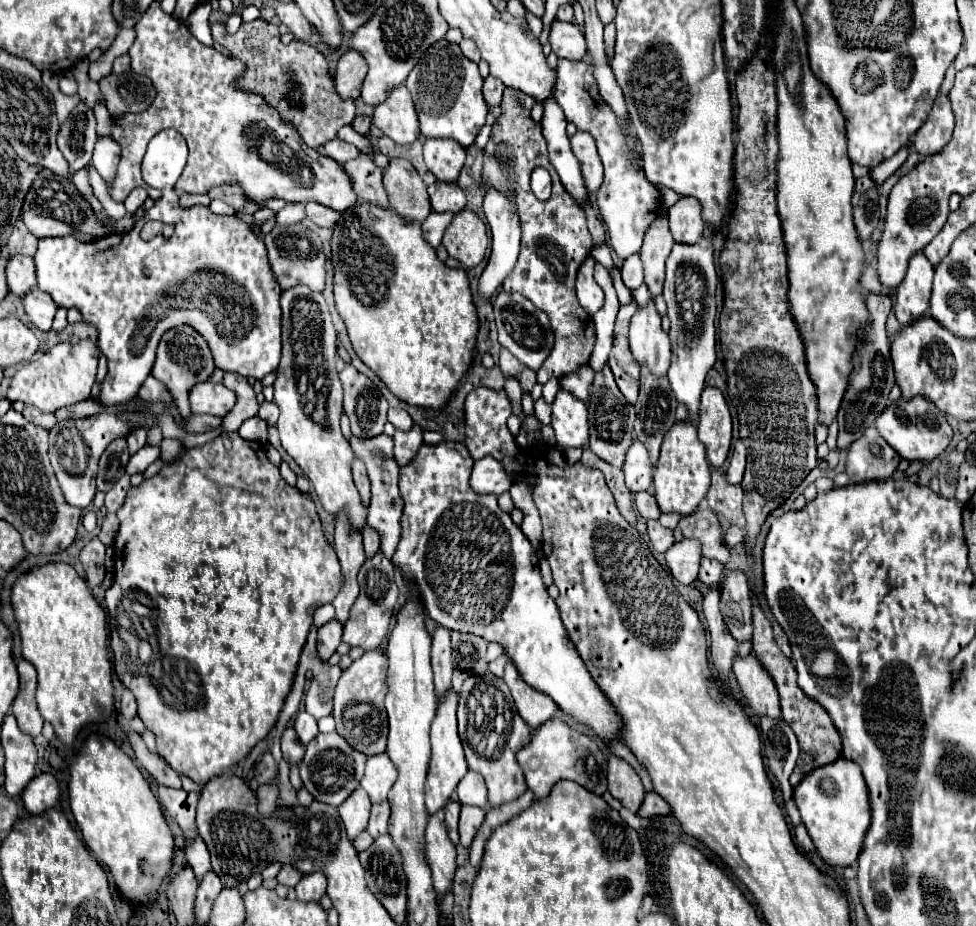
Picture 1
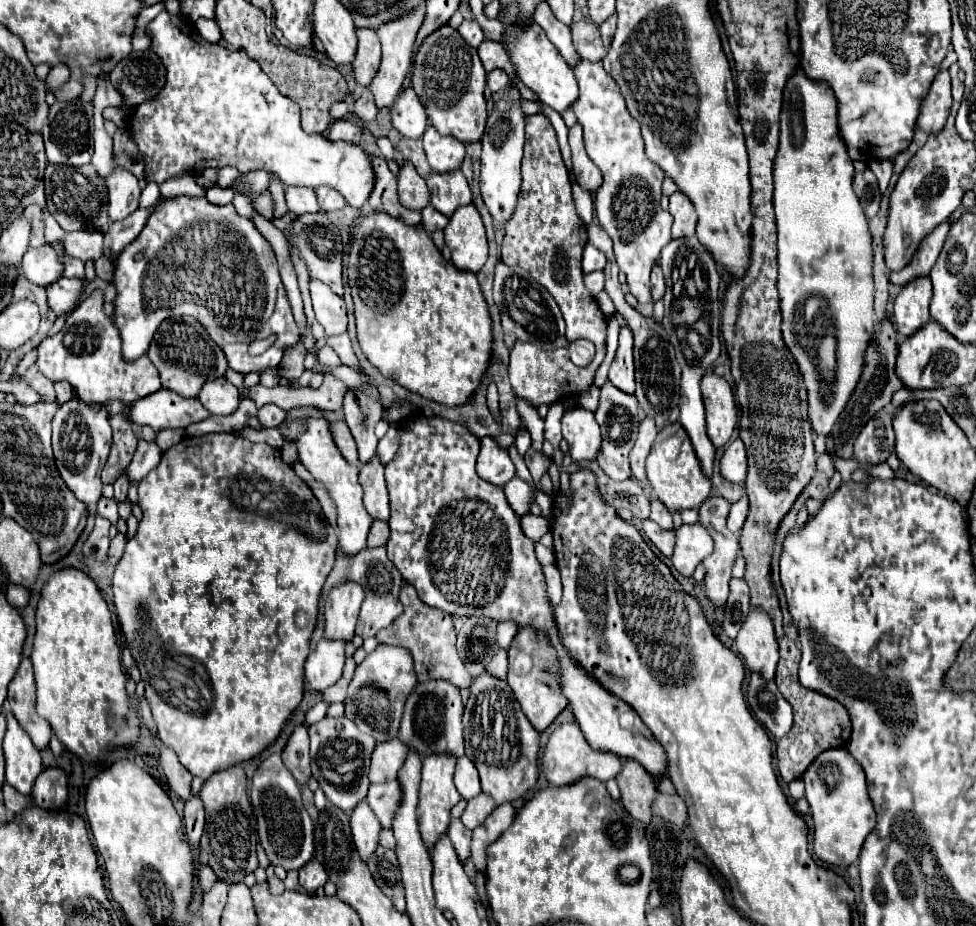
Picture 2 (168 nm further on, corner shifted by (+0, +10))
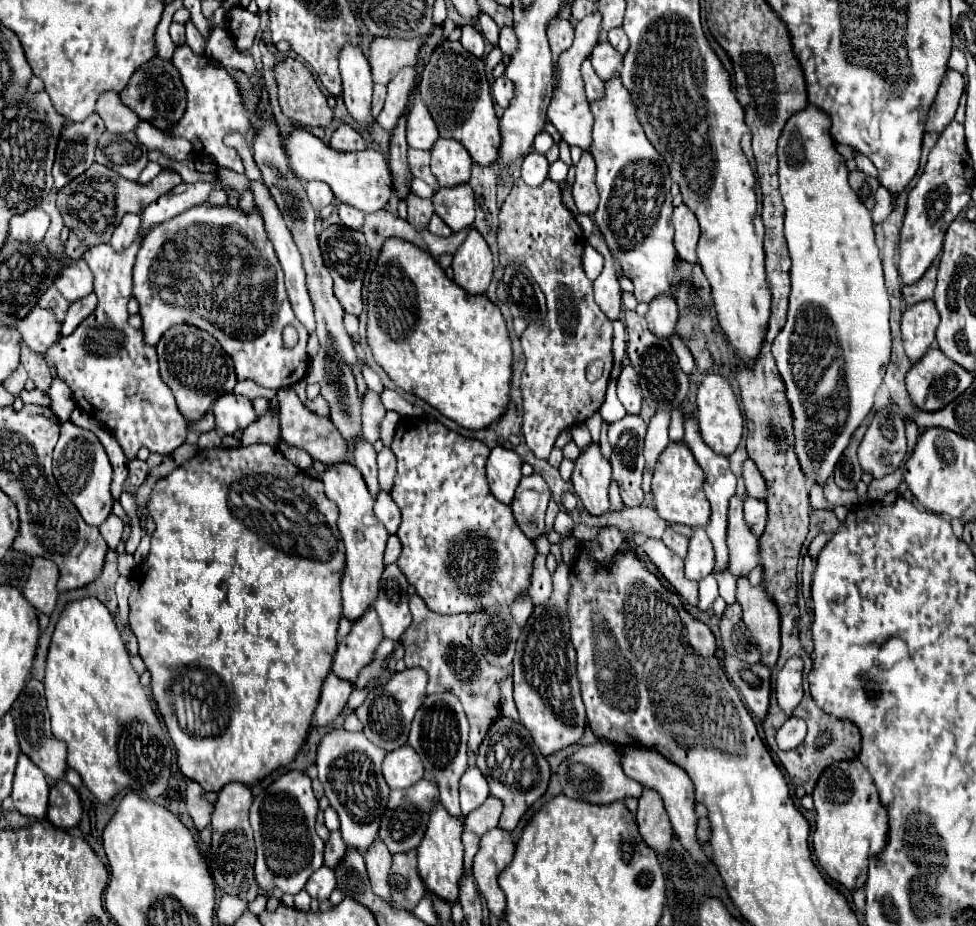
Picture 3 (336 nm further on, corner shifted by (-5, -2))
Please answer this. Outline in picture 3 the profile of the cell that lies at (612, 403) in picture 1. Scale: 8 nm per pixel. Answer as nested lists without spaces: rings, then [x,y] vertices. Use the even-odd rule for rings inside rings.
[[[625,415],[609,425],[609,443],[613,447],[611,465],[613,479],[619,485],[619,493],[625,505],[641,505],[641,473],[643,473],[643,441],[647,423],[641,415]]]

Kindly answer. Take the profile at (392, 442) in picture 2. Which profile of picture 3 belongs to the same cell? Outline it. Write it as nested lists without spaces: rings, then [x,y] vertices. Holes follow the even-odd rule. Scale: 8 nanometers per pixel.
[[[383,447],[383,451],[377,455],[377,465],[379,465],[379,485],[383,491],[389,491],[393,485],[393,475],[395,475],[395,453],[389,447]]]

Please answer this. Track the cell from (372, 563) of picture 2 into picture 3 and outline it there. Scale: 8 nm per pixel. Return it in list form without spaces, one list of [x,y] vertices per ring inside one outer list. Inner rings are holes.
[[[395,563],[385,565],[383,575],[379,579],[379,593],[373,605],[379,615],[383,635],[387,639],[397,641],[401,633],[411,625],[407,589],[409,589],[409,583],[405,575],[399,571],[399,567]]]

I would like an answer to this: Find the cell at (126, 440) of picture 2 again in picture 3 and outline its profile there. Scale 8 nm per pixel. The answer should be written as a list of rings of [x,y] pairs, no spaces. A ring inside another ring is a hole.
[[[131,459],[129,461],[129,477],[127,477],[125,485],[123,485],[123,491],[135,491],[135,489],[139,489],[139,485],[145,481],[147,473],[149,473],[149,467],[147,467],[145,461]]]

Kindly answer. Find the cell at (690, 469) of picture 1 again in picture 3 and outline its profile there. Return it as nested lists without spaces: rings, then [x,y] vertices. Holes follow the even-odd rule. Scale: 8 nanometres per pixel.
[[[683,441],[669,443],[659,455],[653,473],[653,499],[655,509],[667,523],[683,523],[689,527],[705,527],[709,521],[709,501],[703,493],[703,471],[699,469],[693,453]]]

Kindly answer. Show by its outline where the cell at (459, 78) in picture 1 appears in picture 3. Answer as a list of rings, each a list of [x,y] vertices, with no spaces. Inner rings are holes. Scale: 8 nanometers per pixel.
[[[443,41],[425,65],[419,95],[439,129],[439,137],[459,141],[479,165],[491,165],[495,161],[499,149],[499,119],[481,59],[467,53],[459,41]]]

